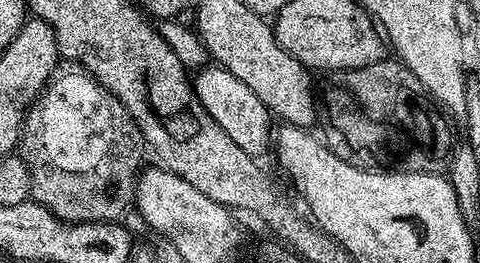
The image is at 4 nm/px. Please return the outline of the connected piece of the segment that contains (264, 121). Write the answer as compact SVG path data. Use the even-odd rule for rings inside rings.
M216 65L198 70L192 84L197 100L203 105L203 109L207 109L209 116L221 126L223 133L227 133L227 137L231 137L231 141L235 141L239 149L243 149L251 156L261 157L265 146L268 143L270 146L271 143L271 112L265 103L259 101L259 97L255 97L255 93L251 93L251 89L243 85L243 81L239 81L234 75Z

